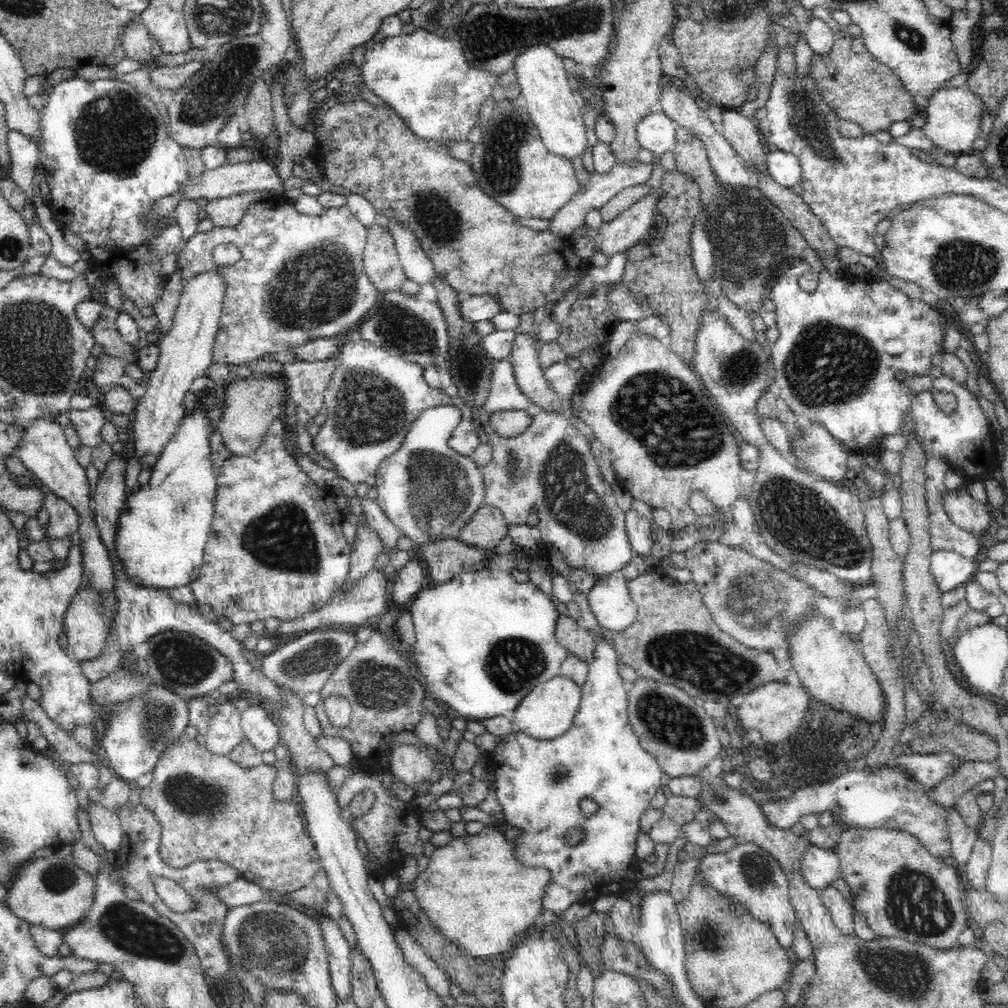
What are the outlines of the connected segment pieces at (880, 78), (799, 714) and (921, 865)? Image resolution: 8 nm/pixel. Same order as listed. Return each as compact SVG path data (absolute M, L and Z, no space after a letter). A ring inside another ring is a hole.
M846 29L835 34L835 44L827 56L814 56L812 61L807 74L816 81L824 101L843 121L858 123L862 134L874 136L877 130L888 130L894 122L908 120L919 112L894 71L874 60L861 38L853 38Z
M788 681L767 682L745 694L745 700L737 706L734 717L740 720L742 728L746 728L748 732L758 730L761 733L761 742L776 744L790 738L798 730L804 715L814 704L808 701L809 697L811 696L804 685L796 687Z
M849 828L841 833L838 844L833 852L839 857L841 863L841 877L850 887L852 899L850 905L854 908L855 914L860 913L866 917L870 929L874 931L877 937L898 937L908 942L924 943L935 949L949 949L958 946L957 940L961 931L968 926L968 917L966 916L965 901L962 901L962 888L960 887L959 872L956 869L947 866L943 860L932 857L926 848L916 841L911 834L894 830L893 828Z

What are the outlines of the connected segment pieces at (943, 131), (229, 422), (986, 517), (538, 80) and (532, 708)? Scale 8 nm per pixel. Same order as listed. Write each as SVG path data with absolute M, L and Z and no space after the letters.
M968 86L962 88L944 87L929 98L924 111L925 125L920 130L934 143L935 147L948 154L959 155L973 152L973 142L981 131L982 101Z
M263 375L229 380L217 428L224 447L230 453L236 456L255 455L272 422L284 416L282 409L288 399L288 388L285 387L283 379L285 378L281 375Z
M972 489L946 490L943 497L946 515L966 532L978 535L988 530L988 525L994 521L985 504L976 499Z
M543 42L526 46L518 58L514 60L516 77L520 83L521 94L527 104L527 111L540 131L540 136L552 154L574 160L581 158L588 146L586 126L582 109L574 96L574 89L570 86L568 73L564 69L562 57L558 56Z
M560 675L534 686L511 715L511 732L524 733L538 740L562 736L572 726L574 717L580 708L581 694L581 687L572 679Z

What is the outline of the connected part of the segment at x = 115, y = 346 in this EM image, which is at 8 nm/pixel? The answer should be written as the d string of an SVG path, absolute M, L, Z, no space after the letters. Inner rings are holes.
M109 305L100 306L98 322L88 328L94 337L95 343L102 346L102 352L111 357L120 357L127 360L129 364L138 364L139 351L136 346L126 344L115 325L118 311Z

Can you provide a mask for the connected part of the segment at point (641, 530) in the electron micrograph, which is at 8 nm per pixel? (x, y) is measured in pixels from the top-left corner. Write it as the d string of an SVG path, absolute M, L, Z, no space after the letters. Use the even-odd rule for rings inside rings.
M634 510L628 511L625 514L626 534L635 556L650 556L654 538L652 538L652 529L650 525L652 521L644 516L641 516Z

